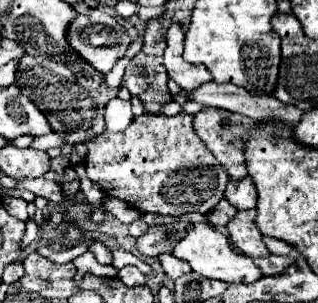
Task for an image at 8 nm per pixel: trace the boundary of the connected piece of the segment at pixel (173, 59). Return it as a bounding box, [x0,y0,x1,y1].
[163,25,213,91]

